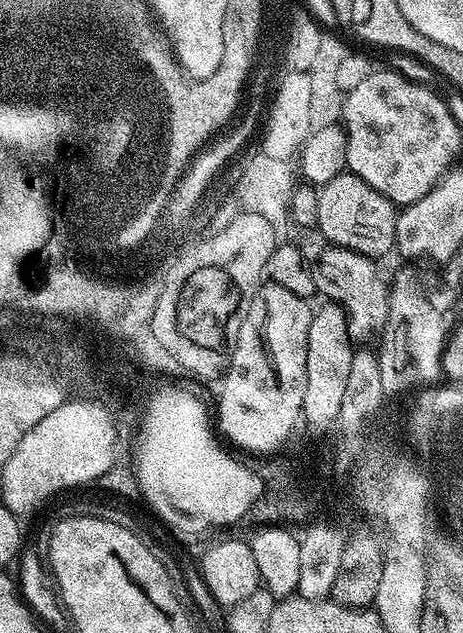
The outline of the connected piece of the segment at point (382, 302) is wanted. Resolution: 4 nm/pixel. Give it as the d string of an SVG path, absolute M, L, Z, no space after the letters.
M326 246L321 255L323 271L316 270L316 292L328 302L343 308L347 316L349 336L352 342L374 340L383 330L388 319L390 288L375 267L376 262L369 257L339 246Z

